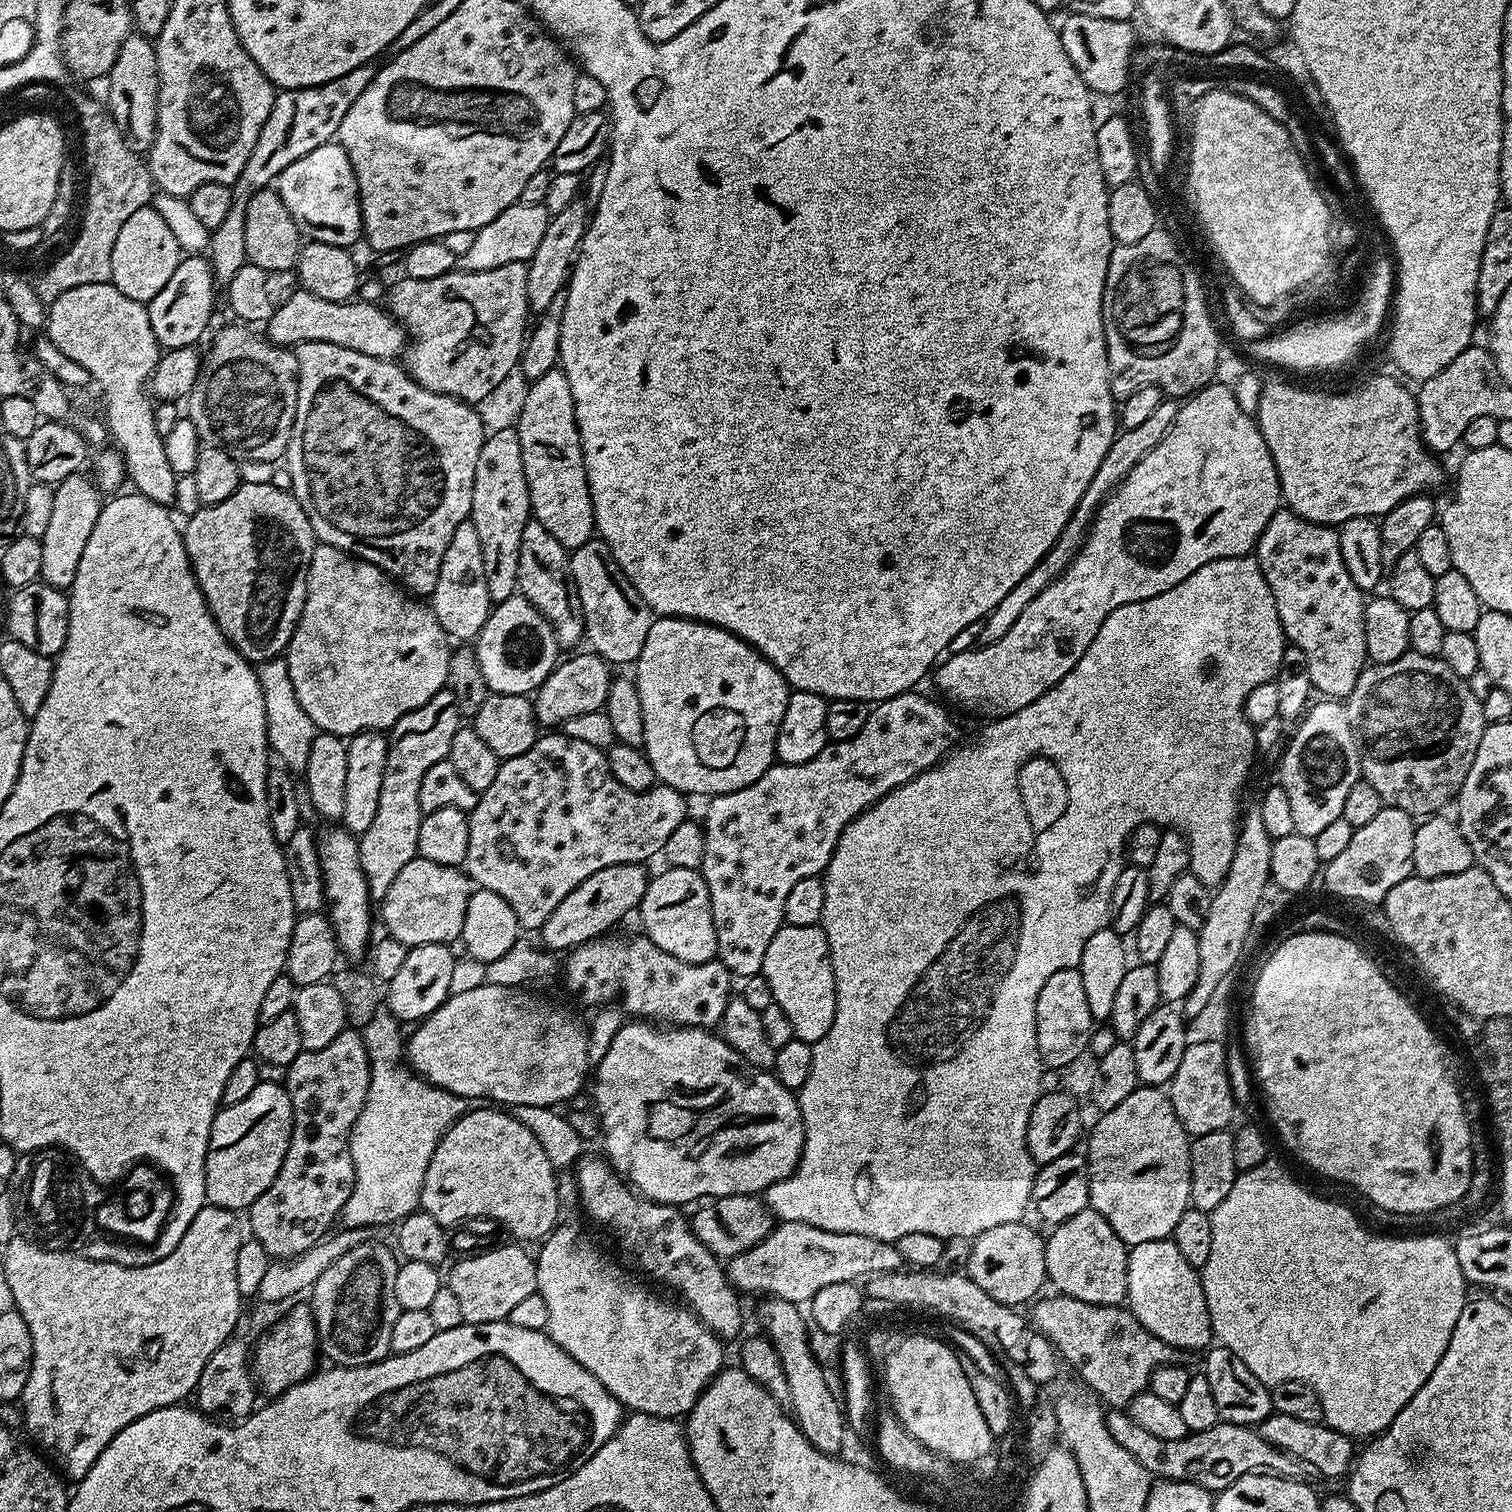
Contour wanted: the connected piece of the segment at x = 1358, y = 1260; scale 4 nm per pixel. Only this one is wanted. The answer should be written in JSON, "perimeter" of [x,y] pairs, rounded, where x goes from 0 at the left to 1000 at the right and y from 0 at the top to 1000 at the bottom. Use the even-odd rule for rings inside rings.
{"perimeter":[[[843,766],[835,768],[829,771],[829,774],[819,776],[816,784],[813,784],[812,794],[800,804],[800,816],[803,819],[800,821],[800,832],[795,839],[795,846],[804,888],[819,896],[819,898],[821,898],[821,901],[824,901],[825,905],[829,908],[829,911],[836,915],[841,917],[858,913],[864,914],[864,917],[869,917],[869,922],[874,925],[876,941],[879,944],[895,951],[907,951],[915,948],[922,938],[925,938],[925,933],[927,933],[927,930],[933,927],[934,922],[944,913],[946,909],[948,909],[948,903],[951,903],[956,890],[959,890],[962,877],[966,876],[966,870],[970,862],[970,847],[967,837],[964,837],[961,821],[954,820],[952,817],[909,817],[899,810],[899,806],[890,797],[875,794],[857,783],[856,779]]]}

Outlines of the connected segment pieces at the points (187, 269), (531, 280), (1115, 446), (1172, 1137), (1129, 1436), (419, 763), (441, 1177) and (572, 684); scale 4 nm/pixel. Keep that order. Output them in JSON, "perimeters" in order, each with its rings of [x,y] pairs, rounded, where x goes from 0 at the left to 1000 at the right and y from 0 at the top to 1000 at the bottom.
{"perimeters":[[[[124,168],[120,171],[118,179],[112,181],[112,187],[110,187],[110,189],[107,189],[107,192],[104,192],[104,194],[102,194],[102,197],[97,201],[99,218],[102,218],[102,224],[105,226],[106,231],[126,230],[132,228],[132,222],[137,218],[138,214],[140,212],[140,203],[143,201],[143,190],[144,187],[140,183],[140,176],[134,169]]],[[[382,131],[377,134],[377,136],[374,136],[374,138],[364,141],[358,161],[356,161],[356,165],[353,165],[351,172],[349,173],[348,194],[350,204],[353,207],[356,208],[361,205],[361,202],[366,199],[366,194],[374,190],[379,174],[384,165],[386,153],[389,151],[390,147],[390,137],[386,131]]],[[[775,263],[768,264],[766,271],[763,271],[763,274],[761,274],[761,276],[758,276],[758,279],[754,280],[749,283],[743,284],[735,291],[734,298],[731,298],[731,303],[729,303],[729,308],[726,308],[726,311],[724,313],[724,316],[721,316],[721,321],[718,321],[718,327],[716,327],[716,329],[713,332],[713,335],[710,337],[710,340],[708,343],[708,345],[705,345],[705,348],[702,351],[702,353],[700,356],[700,358],[697,358],[697,361],[690,368],[689,371],[676,382],[663,396],[659,403],[651,411],[651,416],[655,416],[654,421],[655,423],[661,423],[664,421],[665,417],[670,413],[673,409],[673,406],[676,405],[694,387],[707,375],[710,369],[714,365],[714,362],[717,358],[720,356],[720,349],[725,341],[725,337],[728,335],[728,331],[743,317],[744,313],[747,311],[750,311],[750,308],[758,300],[761,300],[761,298],[763,298],[763,295],[766,295],[766,292],[769,292],[769,290],[772,286],[772,282],[776,279],[778,276],[778,265]]],[[[753,718],[747,726],[729,736],[728,741],[719,749],[720,781],[721,782],[720,797],[734,808],[737,816],[748,824],[755,821],[773,819],[779,811],[779,806],[787,798],[787,752],[775,731],[774,724],[765,718]]],[[[733,933],[731,938],[734,948],[737,948],[737,954],[739,954],[742,959],[750,962],[753,968],[763,977],[790,980],[802,988],[806,988],[811,983],[813,983],[819,978],[827,976],[827,974],[838,972],[845,976],[853,978],[859,974],[865,980],[870,979],[872,976],[869,970],[860,968],[851,960],[840,956],[840,954],[835,952],[833,946],[828,943],[808,940],[797,947],[786,947],[784,951],[779,951],[779,954],[771,954],[769,951],[763,951],[763,948],[755,946],[755,943],[751,942],[747,938],[745,933]]],[[[294,456],[287,459],[282,467],[279,467],[273,471],[269,471],[258,482],[257,487],[257,501],[255,501],[255,509],[253,515],[253,522],[250,525],[250,538],[247,538],[247,544],[245,544],[245,549],[242,549],[237,556],[238,559],[238,573],[241,576],[241,581],[243,584],[243,591],[247,596],[253,595],[255,589],[258,589],[258,583],[263,581],[263,575],[269,573],[269,570],[276,568],[276,549],[279,538],[276,533],[276,520],[279,520],[279,512],[287,507],[287,504],[296,503],[298,491],[300,485],[306,480],[306,474],[303,467],[301,466],[300,459]]],[[[325,731],[313,733],[315,733],[313,735],[312,733],[308,735],[304,741],[300,742],[290,755],[284,766],[284,771],[280,777],[280,784],[278,788],[278,799],[284,802],[290,810],[294,811],[304,811],[308,807],[323,804],[335,817],[336,815],[339,817],[337,818],[342,821],[359,821],[360,818],[368,812],[369,809],[368,804],[372,798],[368,786],[368,773],[365,772],[353,750],[335,735],[329,734]]],[[[386,430],[386,431],[382,431],[380,433],[382,434],[378,434],[376,435],[376,437],[373,437],[371,438],[370,440],[368,440],[368,442],[366,441],[364,444],[362,445],[362,447],[360,448],[360,450],[358,451],[356,455],[355,455],[353,458],[353,470],[354,472],[354,478],[355,479],[360,480],[360,479],[365,479],[362,480],[372,480],[375,476],[377,475],[380,475],[380,474],[387,474],[388,472],[390,472],[391,471],[397,471],[397,469],[400,468],[402,465],[402,456],[403,454],[405,453],[405,450],[406,449],[405,445],[403,446],[402,444],[403,444],[403,440],[401,437],[399,437],[397,434],[395,434],[394,431],[391,430]]]]}

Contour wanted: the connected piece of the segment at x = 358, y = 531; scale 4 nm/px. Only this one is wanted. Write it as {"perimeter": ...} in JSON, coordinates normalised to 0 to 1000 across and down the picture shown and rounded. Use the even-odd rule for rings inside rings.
{"perimeter":[[[202,226],[202,228],[195,228],[196,238],[198,241],[198,252],[197,253],[197,269],[196,269],[196,276],[194,276],[194,282],[193,282],[193,289],[190,293],[189,300],[189,309],[194,317],[192,326],[196,329],[196,331],[200,335],[200,337],[202,337],[202,343],[205,343],[205,348],[208,351],[210,358],[212,360],[218,360],[222,362],[225,362],[227,365],[232,365],[233,368],[238,370],[245,372],[247,374],[250,374],[253,378],[256,378],[263,387],[267,388],[273,395],[283,396],[285,395],[287,388],[290,385],[290,377],[292,374],[292,366],[295,366],[295,361],[298,361],[298,356],[300,356],[300,351],[303,351],[303,348],[307,344],[310,343],[312,340],[312,330],[313,329],[313,308],[316,308],[316,298],[319,298],[319,292],[321,288],[319,283],[319,278],[315,272],[314,269],[312,267],[308,267],[306,265],[302,265],[299,262],[293,262],[289,259],[282,258],[275,251],[272,251],[264,240],[259,238],[251,238],[247,235],[242,234],[237,234],[237,231],[229,231],[229,229],[221,229],[218,226]]]}

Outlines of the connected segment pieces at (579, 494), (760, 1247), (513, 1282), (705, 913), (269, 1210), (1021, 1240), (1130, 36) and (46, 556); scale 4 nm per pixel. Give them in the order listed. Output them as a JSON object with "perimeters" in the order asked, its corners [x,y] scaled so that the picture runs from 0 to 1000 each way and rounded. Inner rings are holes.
{"perimeters":[[[[370,243],[365,243],[358,249],[350,253],[347,268],[341,284],[343,292],[345,295],[345,311],[351,327],[354,346],[358,347],[364,355],[368,356],[372,362],[376,364],[392,356],[394,343],[392,339],[392,327],[389,323],[389,312],[386,310],[384,285],[380,274],[380,263],[377,253],[374,253],[374,247]]],[[[519,807],[514,809],[504,821],[483,831],[480,836],[480,845],[487,855],[503,854],[502,856],[505,858],[532,864],[545,851],[569,848],[584,841],[595,841],[596,839],[592,822],[573,819],[573,816],[550,815],[533,808]]],[[[341,821],[331,822],[321,829],[308,831],[295,841],[295,851],[300,853],[308,876],[321,876],[327,873],[335,873],[337,866],[354,853],[354,835],[349,825]]],[[[440,573],[439,577],[437,577],[431,583],[428,583],[426,587],[426,593],[422,599],[423,608],[426,610],[425,618],[433,623],[440,631],[448,634],[451,636],[457,638],[464,638],[474,634],[474,631],[474,616],[472,615],[472,607],[471,606],[471,600],[468,593],[468,587],[465,579],[460,574],[443,574]]],[[[228,681],[218,689],[218,692],[213,692],[213,694],[207,696],[199,695],[197,700],[189,707],[189,719],[193,729],[193,749],[192,758],[189,761],[189,766],[187,766],[187,771],[179,782],[176,788],[163,800],[164,810],[167,812],[166,819],[172,822],[177,827],[178,831],[187,835],[194,831],[199,831],[218,817],[220,809],[223,809],[227,799],[231,792],[234,779],[234,769],[233,762],[230,760],[230,753],[233,745],[242,729],[245,705],[243,704],[243,695],[241,691],[240,685],[235,681]]],[[[665,808],[655,813],[649,813],[649,816],[642,818],[641,823],[643,823],[636,837],[637,841],[649,853],[652,853],[657,861],[670,864],[679,863],[685,860],[691,854],[690,852],[692,852],[693,843],[690,821],[691,818],[687,817],[680,808]]],[[[704,10],[704,17],[700,21],[702,33],[705,33],[708,41],[710,41],[710,46],[718,54],[723,61],[728,61],[730,63],[735,63],[741,61],[746,56],[746,44],[749,42],[749,34],[751,32],[751,21],[745,13],[734,12],[721,12],[720,11]]],[[[56,313],[44,316],[40,320],[36,321],[36,324],[36,337],[30,353],[26,354],[28,358],[26,384],[36,389],[45,390],[49,385],[49,380],[52,380],[52,372],[54,372],[54,364],[57,364],[57,358],[60,358],[60,351],[62,351],[62,345],[65,345],[67,326]]]]}

